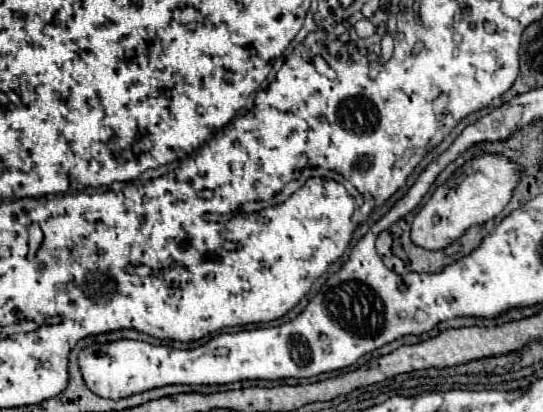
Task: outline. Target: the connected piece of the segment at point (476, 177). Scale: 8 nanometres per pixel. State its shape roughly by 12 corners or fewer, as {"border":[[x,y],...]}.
{"border":[[503,155],[465,163],[415,215],[429,251],[497,217],[519,183]]}

